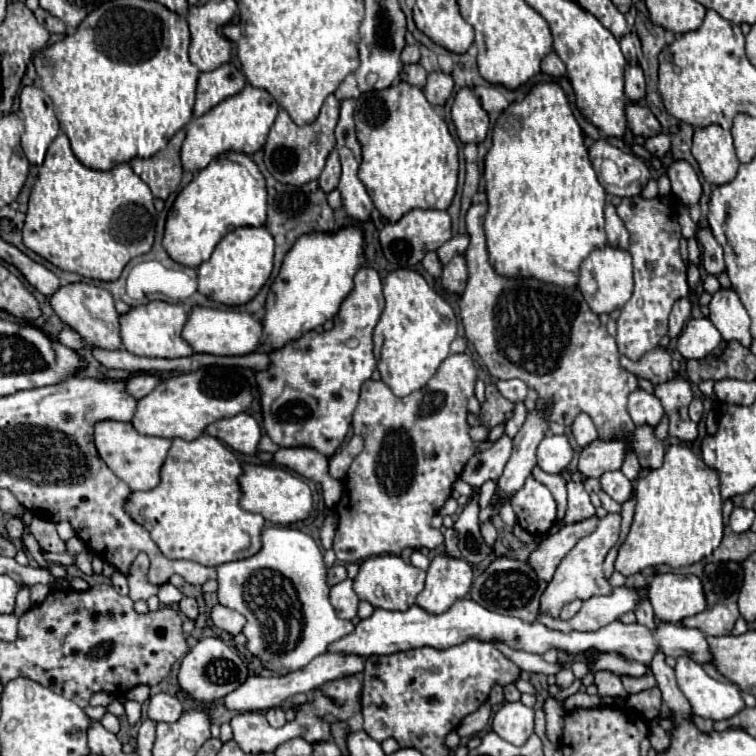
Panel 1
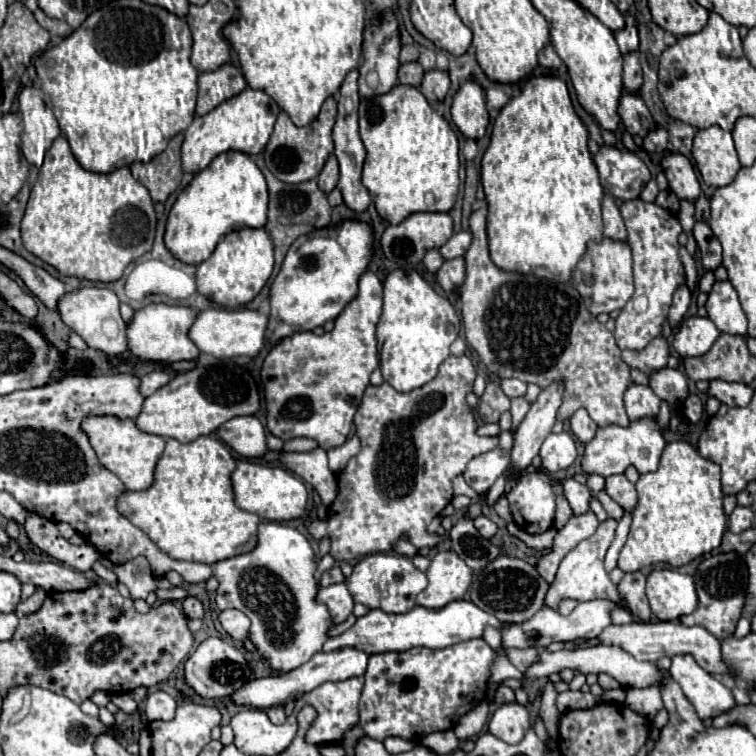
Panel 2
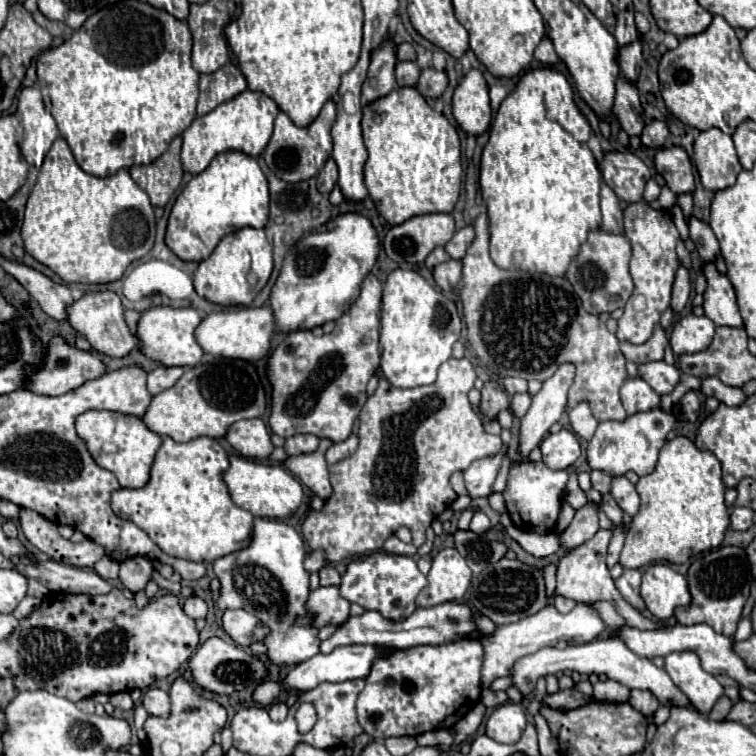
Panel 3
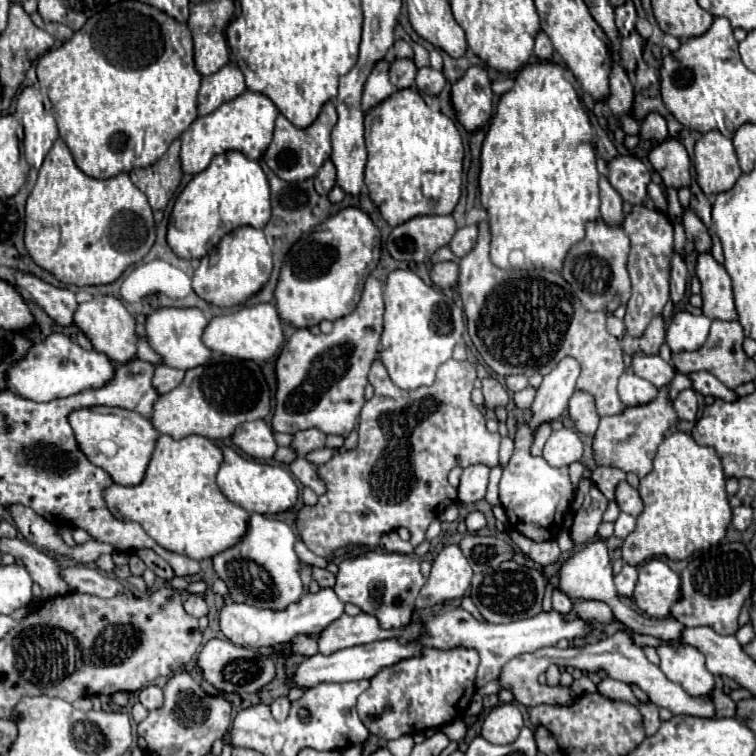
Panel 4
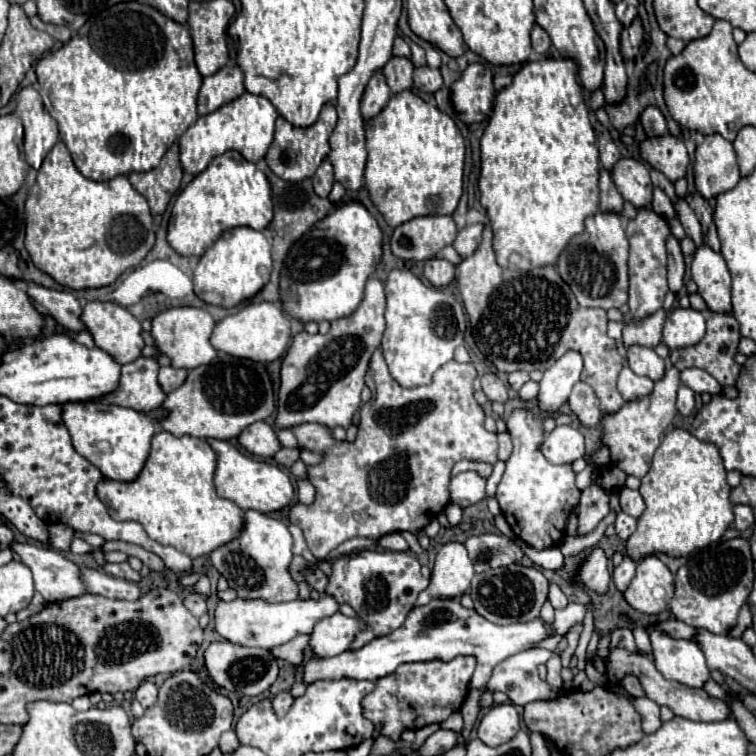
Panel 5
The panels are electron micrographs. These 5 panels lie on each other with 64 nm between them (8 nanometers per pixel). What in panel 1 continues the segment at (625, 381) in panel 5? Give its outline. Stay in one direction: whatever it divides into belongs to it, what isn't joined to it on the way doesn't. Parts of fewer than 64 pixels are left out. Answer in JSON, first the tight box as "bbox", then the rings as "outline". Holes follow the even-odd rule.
{"bbox":[628,388,664,428],"outline":[[[642,388],[630,394],[628,412],[636,426],[650,426],[650,428],[656,428],[664,416],[664,408],[660,400],[654,394],[644,392]]]}

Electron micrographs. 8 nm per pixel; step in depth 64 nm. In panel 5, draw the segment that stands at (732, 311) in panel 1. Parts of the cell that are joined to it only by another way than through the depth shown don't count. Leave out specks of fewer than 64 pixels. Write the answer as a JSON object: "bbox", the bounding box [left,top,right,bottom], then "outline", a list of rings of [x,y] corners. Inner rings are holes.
{"bbox":[692,244,732,314],"outline":[[[706,244],[700,246],[694,252],[692,260],[692,278],[698,284],[698,294],[704,298],[706,308],[714,314],[732,314],[732,302],[730,302],[730,272],[726,268],[726,262],[720,252],[714,252]]]}

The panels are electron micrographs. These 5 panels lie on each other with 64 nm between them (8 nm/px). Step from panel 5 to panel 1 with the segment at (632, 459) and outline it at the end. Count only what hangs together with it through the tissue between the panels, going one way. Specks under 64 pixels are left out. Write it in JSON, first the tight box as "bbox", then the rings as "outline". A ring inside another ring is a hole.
{"bbox":[578,426,664,478],"outline":[[[640,426],[634,430],[634,434],[626,436],[632,444],[632,448],[638,452],[640,466],[648,468],[660,468],[664,462],[664,444],[654,436],[654,428]],[[594,440],[580,452],[578,472],[586,478],[598,478],[608,470],[620,470],[624,462],[624,440]]]}

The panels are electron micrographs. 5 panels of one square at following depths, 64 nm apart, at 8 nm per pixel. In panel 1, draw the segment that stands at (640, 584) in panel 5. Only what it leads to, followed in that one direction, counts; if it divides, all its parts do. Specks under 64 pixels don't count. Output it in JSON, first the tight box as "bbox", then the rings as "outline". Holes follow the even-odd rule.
{"bbox":[650,574,706,624],"outline":[[[656,574],[650,584],[650,600],[660,622],[678,624],[706,608],[702,580],[694,574]]]}

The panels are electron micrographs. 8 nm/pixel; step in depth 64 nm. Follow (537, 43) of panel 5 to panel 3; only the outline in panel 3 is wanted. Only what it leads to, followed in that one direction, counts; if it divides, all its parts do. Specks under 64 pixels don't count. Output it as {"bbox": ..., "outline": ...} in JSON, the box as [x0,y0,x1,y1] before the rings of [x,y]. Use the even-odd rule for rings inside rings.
{"bbox":[534,38,558,66],"outline":[[[544,38],[544,40],[540,42],[540,46],[538,46],[536,52],[534,52],[534,58],[536,58],[538,62],[542,62],[544,66],[552,66],[552,64],[558,62],[558,54],[556,54],[556,50],[554,50],[554,46],[552,46],[552,42],[550,42],[548,38]]]}

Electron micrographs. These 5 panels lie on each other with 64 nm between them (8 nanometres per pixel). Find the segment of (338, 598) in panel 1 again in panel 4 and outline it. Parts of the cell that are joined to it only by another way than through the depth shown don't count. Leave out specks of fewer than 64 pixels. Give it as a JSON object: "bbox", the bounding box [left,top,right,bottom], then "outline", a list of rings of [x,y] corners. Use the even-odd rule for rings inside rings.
{"bbox":[220,588,344,648],"outline":[[[320,588],[316,594],[304,594],[300,602],[288,606],[286,610],[258,610],[246,604],[224,604],[220,612],[220,628],[228,640],[244,648],[260,648],[274,646],[280,642],[288,642],[296,634],[318,634],[330,622],[338,620],[344,614],[344,604],[338,600],[332,588]]]}

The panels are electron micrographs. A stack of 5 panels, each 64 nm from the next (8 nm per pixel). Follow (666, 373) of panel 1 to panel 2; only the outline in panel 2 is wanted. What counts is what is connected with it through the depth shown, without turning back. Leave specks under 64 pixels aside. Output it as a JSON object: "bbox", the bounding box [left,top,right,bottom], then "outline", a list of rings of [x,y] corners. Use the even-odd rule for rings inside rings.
{"bbox":[622,338,668,374],"outline":[[[654,338],[650,342],[650,346],[646,346],[644,350],[624,350],[622,352],[622,360],[630,366],[630,368],[638,368],[644,374],[654,374],[662,368],[666,368],[668,364],[668,344],[666,340]]]}

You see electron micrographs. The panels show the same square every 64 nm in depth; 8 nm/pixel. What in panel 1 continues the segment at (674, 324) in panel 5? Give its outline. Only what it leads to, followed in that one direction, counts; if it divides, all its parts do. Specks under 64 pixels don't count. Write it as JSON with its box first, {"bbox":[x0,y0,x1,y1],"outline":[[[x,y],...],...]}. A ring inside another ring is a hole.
{"bbox":[678,318,722,358],"outline":[[[692,318],[678,336],[678,352],[684,358],[706,358],[722,342],[720,332],[708,318]]]}

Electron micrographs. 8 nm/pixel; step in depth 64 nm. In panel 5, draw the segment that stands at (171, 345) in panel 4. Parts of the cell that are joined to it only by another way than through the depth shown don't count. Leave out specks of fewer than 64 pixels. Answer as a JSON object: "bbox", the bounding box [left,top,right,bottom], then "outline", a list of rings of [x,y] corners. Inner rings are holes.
{"bbox":[152,308,216,368],"outline":[[[168,308],[152,318],[152,338],[156,348],[166,354],[174,368],[198,368],[202,364],[210,364],[216,358],[216,350],[210,346],[210,334],[216,320],[204,312],[202,308]]]}

